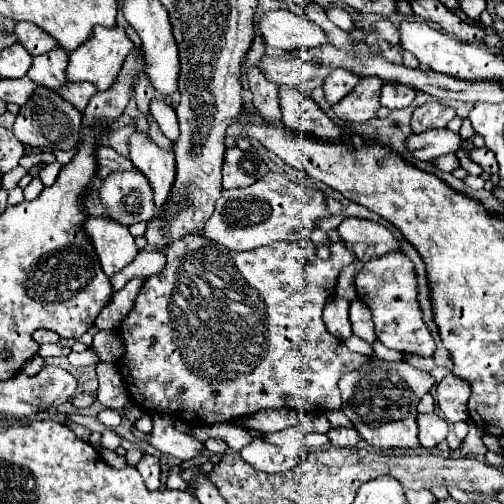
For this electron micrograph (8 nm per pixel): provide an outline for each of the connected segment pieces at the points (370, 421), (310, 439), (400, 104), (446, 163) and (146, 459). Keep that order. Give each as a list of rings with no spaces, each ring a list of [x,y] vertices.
[[[374,357],[372,361],[360,365],[352,373],[346,373],[338,387],[342,391],[342,411],[344,413],[324,413],[334,427],[354,425],[364,441],[374,449],[408,449],[418,447],[418,425],[416,425],[416,405],[434,387],[436,379],[432,373],[420,371],[406,361],[382,361]]]
[[[308,433],[306,435],[306,442],[311,450],[319,449],[325,446],[330,439],[328,435],[319,433]]]
[[[384,83],[380,103],[388,109],[404,109],[414,101],[414,95],[416,93],[410,91],[410,87],[402,87],[398,83]]]
[[[452,153],[452,155],[442,155],[442,157],[434,159],[432,163],[434,163],[438,169],[442,169],[442,171],[454,171],[456,167],[460,167],[460,163],[458,163],[458,159],[456,159],[454,153]]]
[[[144,455],[142,461],[136,465],[136,469],[140,471],[140,475],[150,491],[160,487],[160,459],[158,457]]]

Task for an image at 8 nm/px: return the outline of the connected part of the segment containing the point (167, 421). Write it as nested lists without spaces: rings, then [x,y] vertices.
[[[150,413],[150,417],[154,421],[154,429],[150,431],[148,443],[154,449],[170,453],[170,455],[178,457],[180,461],[188,461],[188,459],[200,455],[200,449],[204,445],[198,443],[196,439],[190,439],[190,435],[182,433],[180,429],[176,429],[172,415]]]

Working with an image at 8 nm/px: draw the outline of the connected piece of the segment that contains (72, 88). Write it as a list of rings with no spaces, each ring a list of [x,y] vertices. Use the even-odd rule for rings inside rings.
[[[70,83],[70,85],[64,85],[58,93],[60,93],[66,101],[74,103],[74,107],[78,107],[78,111],[84,111],[86,103],[90,101],[90,97],[92,97],[96,91],[98,91],[98,89],[96,89],[92,83]]]

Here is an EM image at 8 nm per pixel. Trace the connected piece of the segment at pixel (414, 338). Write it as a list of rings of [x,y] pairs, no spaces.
[[[390,251],[378,259],[370,259],[364,263],[364,267],[356,273],[354,285],[358,291],[358,297],[370,307],[372,319],[376,325],[376,337],[390,349],[398,351],[412,351],[422,357],[432,357],[436,345],[428,331],[428,327],[422,321],[422,311],[416,299],[416,275],[412,261],[400,253]]]

